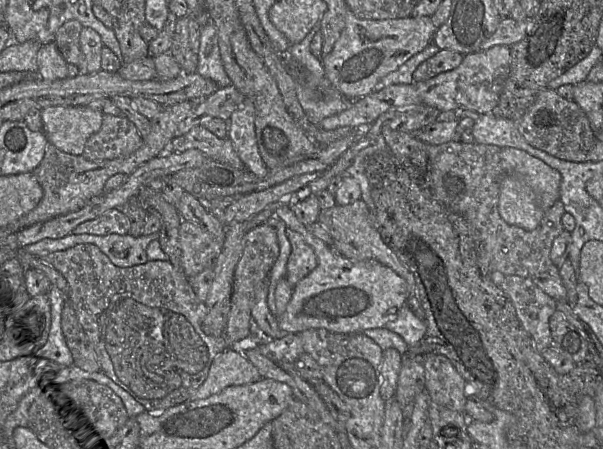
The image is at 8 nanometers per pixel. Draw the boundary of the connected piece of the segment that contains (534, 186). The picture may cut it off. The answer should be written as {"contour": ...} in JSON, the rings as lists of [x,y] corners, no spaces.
{"contour":[[[504,147],[500,156],[505,172],[499,194],[500,216],[511,225],[532,231],[539,226],[546,211],[560,199],[562,176],[541,159],[521,149]]]}

